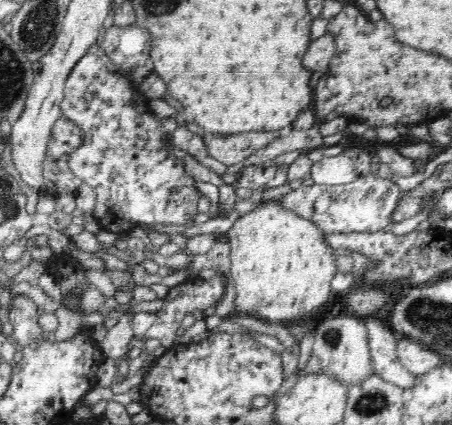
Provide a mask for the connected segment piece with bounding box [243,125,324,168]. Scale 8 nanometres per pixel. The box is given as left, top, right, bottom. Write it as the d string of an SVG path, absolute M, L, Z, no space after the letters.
M314 125L310 130L298 131L286 127L280 130L280 136L274 142L267 144L264 148L260 148L260 150L256 150L250 155L248 160L244 159L243 166L254 168L252 164L269 164L282 153L292 151L308 153L320 147L324 147L324 145L318 125Z

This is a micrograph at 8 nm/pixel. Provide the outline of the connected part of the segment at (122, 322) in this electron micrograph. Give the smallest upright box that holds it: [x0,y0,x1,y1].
[98,313,134,359]

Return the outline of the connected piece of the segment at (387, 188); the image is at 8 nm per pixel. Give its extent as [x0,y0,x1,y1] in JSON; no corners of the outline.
[280,173,401,233]

